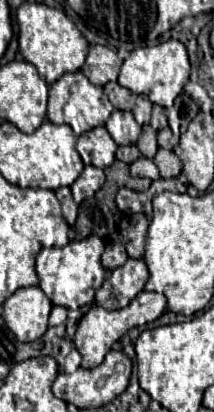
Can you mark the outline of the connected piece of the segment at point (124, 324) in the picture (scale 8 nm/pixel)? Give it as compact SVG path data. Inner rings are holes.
M139 292L129 306L121 308L121 310L105 310L101 306L93 306L79 322L77 326L77 332L75 332L75 348L79 350L79 354L83 356L83 362L81 366L83 368L95 368L103 362L103 356L111 350L111 346L125 334L129 332L131 328L135 326L145 326L153 320L157 320L163 312L165 312L165 306L167 306L167 300L163 294L159 292Z

